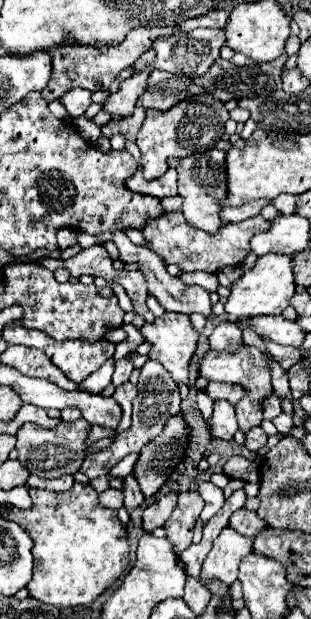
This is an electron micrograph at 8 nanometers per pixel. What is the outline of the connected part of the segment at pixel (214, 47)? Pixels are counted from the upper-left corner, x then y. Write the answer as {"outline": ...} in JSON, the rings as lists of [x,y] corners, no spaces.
{"outline":[[[196,28],[187,33],[162,36],[154,42],[154,66],[196,78],[218,60],[224,44],[224,30],[218,28]]]}

